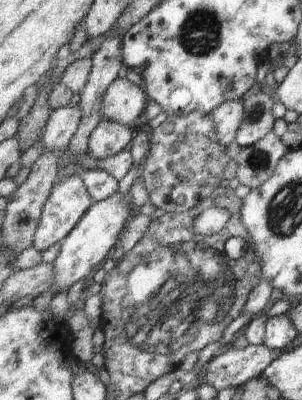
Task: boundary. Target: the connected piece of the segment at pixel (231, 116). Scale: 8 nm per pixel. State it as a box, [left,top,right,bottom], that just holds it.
[209,99,243,146]

